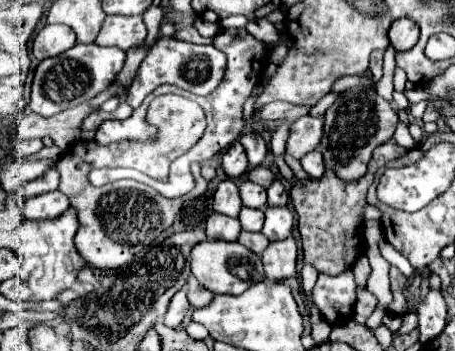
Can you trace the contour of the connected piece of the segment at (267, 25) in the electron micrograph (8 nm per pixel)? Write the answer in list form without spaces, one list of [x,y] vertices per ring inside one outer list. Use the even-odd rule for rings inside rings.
[[[265,18],[250,20],[245,28],[248,33],[265,43],[277,44],[280,40],[280,32]]]

